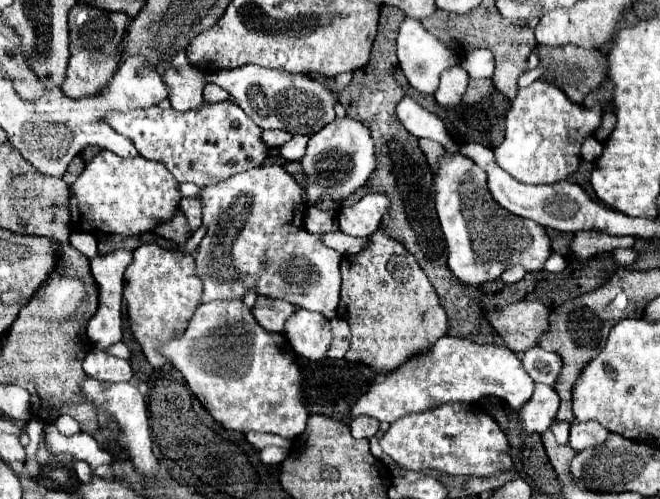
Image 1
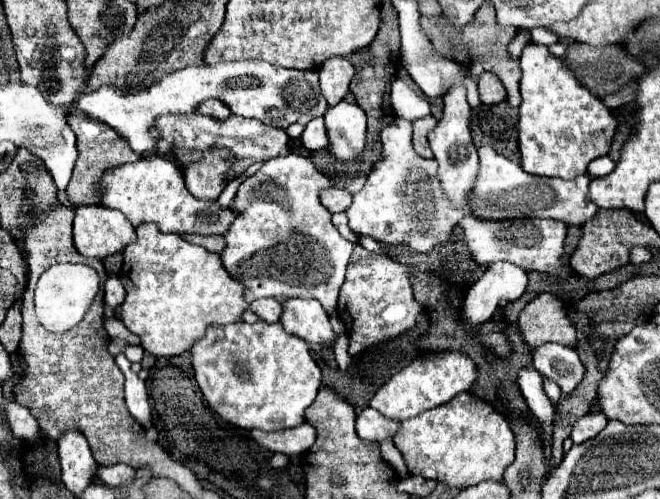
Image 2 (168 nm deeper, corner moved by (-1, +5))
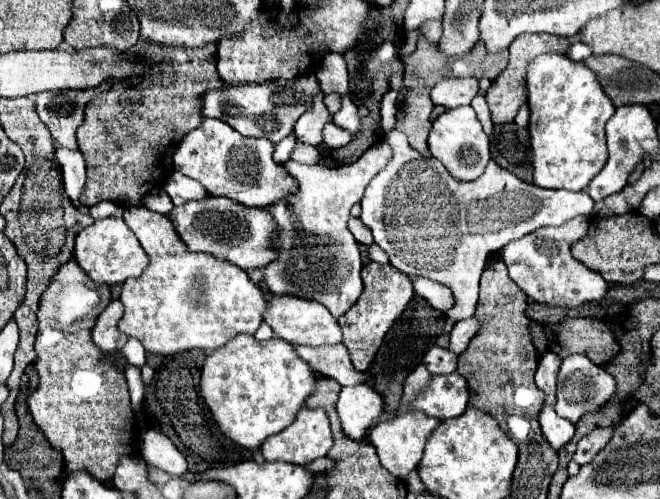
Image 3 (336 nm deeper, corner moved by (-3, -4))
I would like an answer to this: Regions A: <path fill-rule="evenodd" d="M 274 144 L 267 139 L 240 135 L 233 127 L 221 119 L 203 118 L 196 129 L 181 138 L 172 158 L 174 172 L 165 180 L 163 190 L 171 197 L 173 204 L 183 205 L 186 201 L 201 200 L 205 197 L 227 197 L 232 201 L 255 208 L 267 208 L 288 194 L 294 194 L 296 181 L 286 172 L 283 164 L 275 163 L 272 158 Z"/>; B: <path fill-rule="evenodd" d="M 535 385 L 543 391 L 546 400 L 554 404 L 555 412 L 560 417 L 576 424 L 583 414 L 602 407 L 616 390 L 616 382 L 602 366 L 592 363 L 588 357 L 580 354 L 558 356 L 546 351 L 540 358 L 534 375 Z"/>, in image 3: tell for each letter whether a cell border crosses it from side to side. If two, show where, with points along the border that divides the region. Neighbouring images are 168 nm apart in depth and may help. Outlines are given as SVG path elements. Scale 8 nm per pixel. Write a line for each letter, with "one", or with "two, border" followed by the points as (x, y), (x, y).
A: two, border (174, 170), (179, 170), (197, 181), (208, 195)
B: two, border (561, 357), (555, 377), (555, 398), (553, 402)

